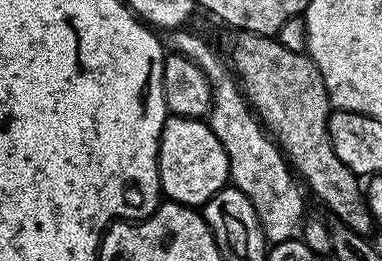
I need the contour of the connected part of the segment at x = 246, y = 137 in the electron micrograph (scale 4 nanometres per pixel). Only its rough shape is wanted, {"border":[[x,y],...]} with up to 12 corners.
{"border":[[186,27],[161,39],[209,78],[230,183],[268,245],[296,239],[304,189],[228,61]]}

